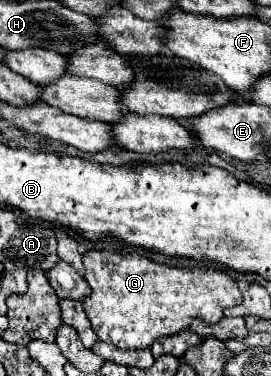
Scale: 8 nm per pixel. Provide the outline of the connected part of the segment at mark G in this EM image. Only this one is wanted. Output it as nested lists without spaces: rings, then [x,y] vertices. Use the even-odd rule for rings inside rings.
[[[87,251],[83,253],[85,281],[91,287],[91,295],[83,299],[83,309],[91,321],[93,331],[105,343],[117,345],[119,349],[145,349],[153,341],[177,331],[189,329],[191,319],[201,317],[205,323],[217,323],[223,317],[225,307],[241,303],[241,291],[235,279],[223,271],[203,271],[199,267],[165,267],[139,253],[115,253],[115,251]]]

